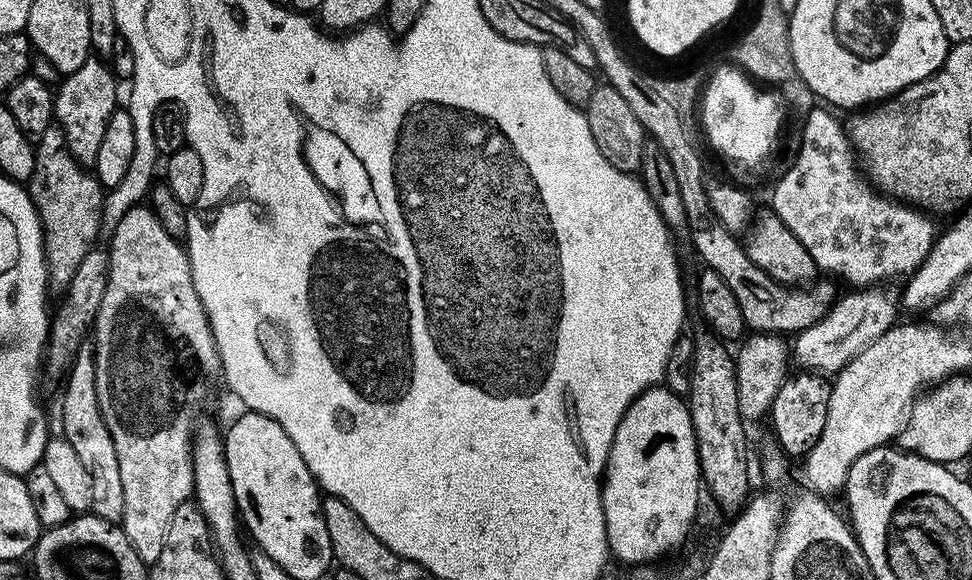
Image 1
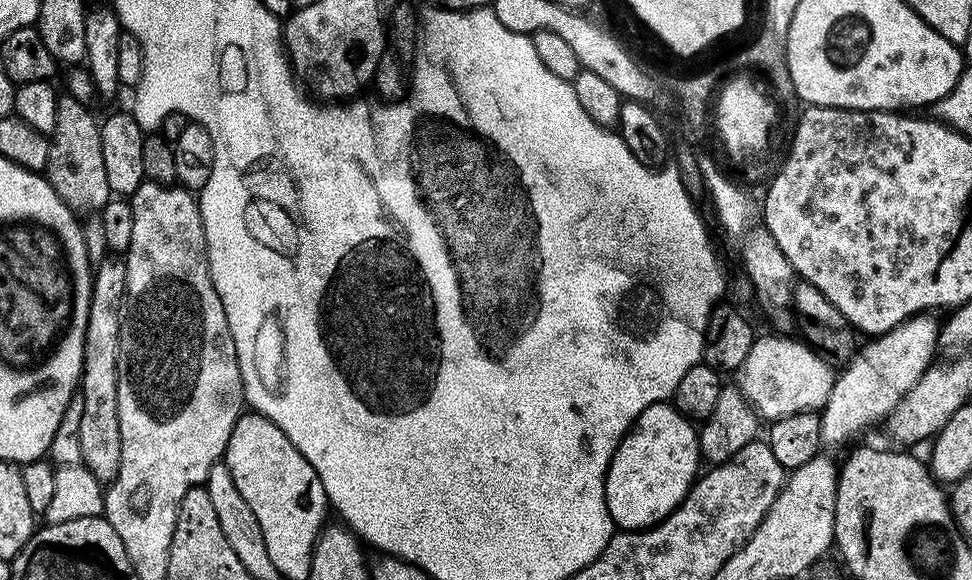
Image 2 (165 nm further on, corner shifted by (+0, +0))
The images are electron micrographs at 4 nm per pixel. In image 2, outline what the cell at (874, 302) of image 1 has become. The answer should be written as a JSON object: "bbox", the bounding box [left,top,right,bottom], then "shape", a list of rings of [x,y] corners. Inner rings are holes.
{"bbox":[738,334,838,422],"shape":[[[771,334],[772,336],[757,335],[750,346],[750,354],[746,354],[746,362],[738,370],[738,387],[744,396],[751,402],[757,416],[771,422],[781,420],[790,414],[799,412],[814,412],[824,407],[830,398],[831,388],[838,375],[833,361],[829,357],[819,353],[811,344],[803,339],[791,340],[788,334]]]}

